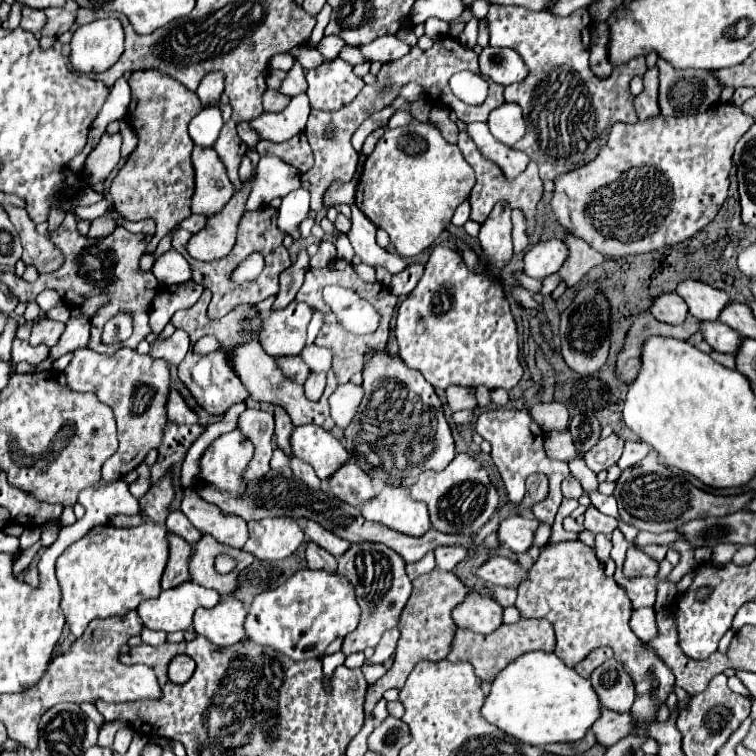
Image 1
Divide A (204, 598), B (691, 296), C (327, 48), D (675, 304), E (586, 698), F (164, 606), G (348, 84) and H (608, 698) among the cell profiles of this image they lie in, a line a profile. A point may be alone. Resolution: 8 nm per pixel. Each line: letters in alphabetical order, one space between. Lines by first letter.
A F
B
C
D
E
G
H

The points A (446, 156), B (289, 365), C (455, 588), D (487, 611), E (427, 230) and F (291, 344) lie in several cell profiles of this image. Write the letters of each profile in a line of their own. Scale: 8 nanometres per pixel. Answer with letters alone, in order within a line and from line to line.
A E
B
C
D
F

